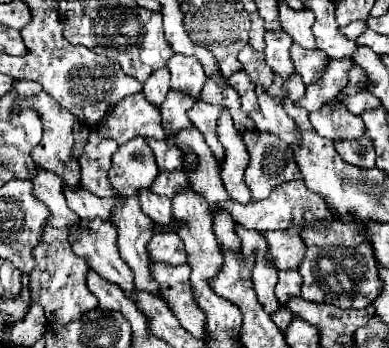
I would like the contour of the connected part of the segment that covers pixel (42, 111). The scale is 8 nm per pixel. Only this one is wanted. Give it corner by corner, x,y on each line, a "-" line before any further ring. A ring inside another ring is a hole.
41,92
35,98
27,98
27,100
19,102
17,106
19,106
19,110
25,110
25,108
37,110
39,116
41,116
41,120
43,120
43,140
31,152
35,164
41,166
41,168
45,168
45,170
49,170
49,172
59,174
69,186
79,186
79,162
71,156
71,152
73,152
73,126
75,126
75,116
69,110
63,110
45,92

